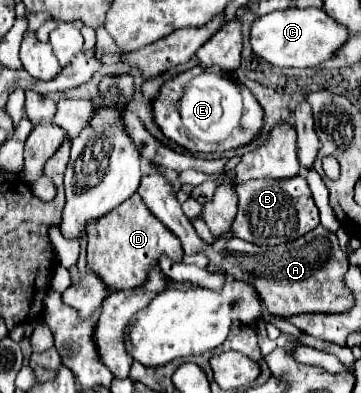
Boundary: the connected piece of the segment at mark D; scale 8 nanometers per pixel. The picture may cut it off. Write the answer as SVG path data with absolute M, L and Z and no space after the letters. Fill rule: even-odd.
M140 195L124 201L116 211L110 211L92 227L88 225L88 271L100 275L102 283L108 283L110 291L126 291L144 285L148 271L158 265L160 257L166 255L174 263L180 263L184 257L180 239L168 231L144 205Z

